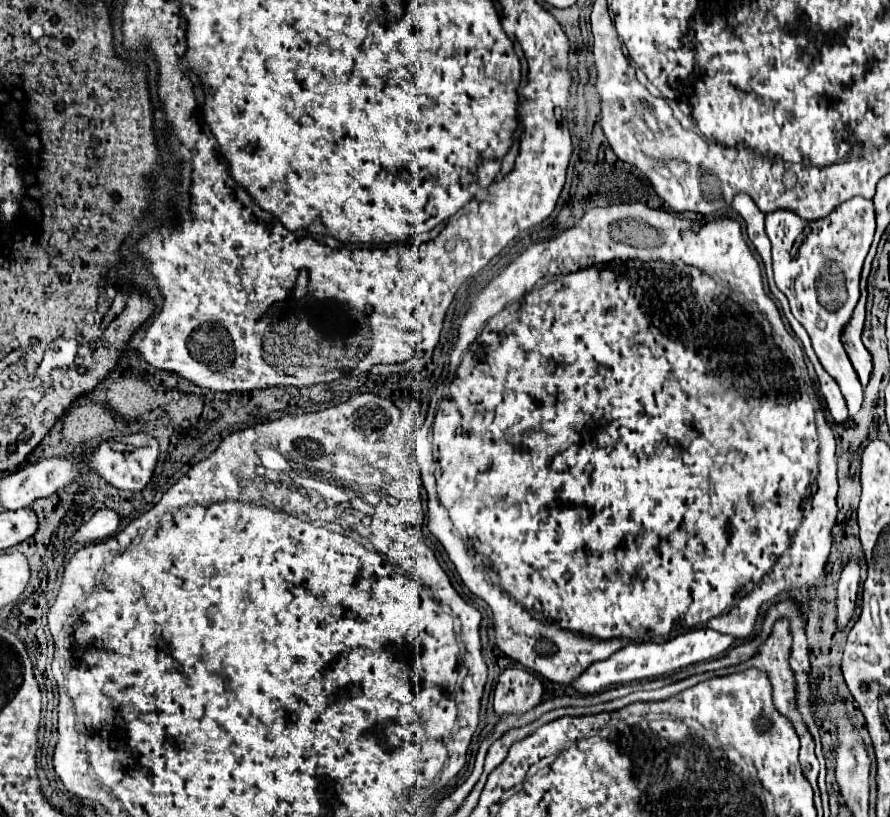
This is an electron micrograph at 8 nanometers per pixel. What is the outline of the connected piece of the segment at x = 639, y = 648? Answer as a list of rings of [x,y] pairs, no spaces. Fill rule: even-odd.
[[[709,628],[685,632],[685,634],[669,640],[669,642],[663,642],[663,644],[653,644],[653,642],[643,642],[643,644],[639,642],[637,644],[637,642],[633,642],[633,644],[627,644],[617,654],[613,654],[611,658],[601,660],[601,662],[593,662],[593,666],[589,666],[589,670],[585,670],[585,674],[579,674],[573,682],[569,682],[569,686],[579,694],[595,694],[595,692],[607,690],[609,684],[619,686],[619,684],[631,684],[637,680],[659,678],[659,676],[675,672],[683,666],[713,660],[713,658],[721,656],[723,652],[727,652],[733,646],[733,642],[735,642],[733,636],[725,636],[725,634],[709,630]]]

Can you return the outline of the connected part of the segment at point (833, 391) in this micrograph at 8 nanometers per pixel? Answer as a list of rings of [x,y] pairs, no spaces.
[[[799,336],[799,338],[805,342],[805,354],[809,356],[811,364],[815,366],[815,372],[817,372],[817,378],[819,378],[819,388],[821,388],[821,394],[823,394],[823,398],[825,398],[825,402],[827,402],[827,408],[829,408],[833,420],[835,420],[837,424],[845,422],[845,420],[849,418],[849,414],[847,414],[847,404],[845,404],[845,398],[843,398],[837,382],[835,382],[835,380],[825,372],[825,368],[819,364],[819,360],[817,360],[817,356],[813,354],[811,344],[807,342],[807,338],[805,338],[805,336]]]

